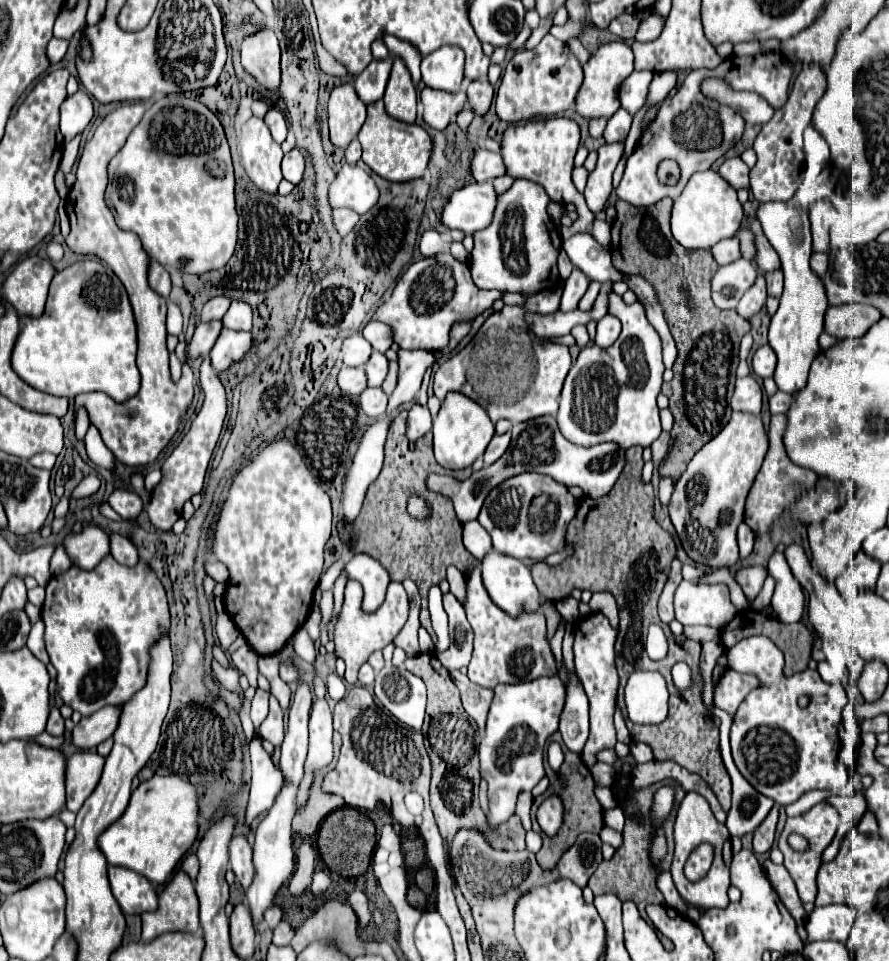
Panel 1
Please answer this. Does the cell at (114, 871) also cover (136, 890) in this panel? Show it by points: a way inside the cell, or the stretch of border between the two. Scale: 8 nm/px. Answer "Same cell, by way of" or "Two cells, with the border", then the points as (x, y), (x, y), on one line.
Same cell, by way of (134, 883)

